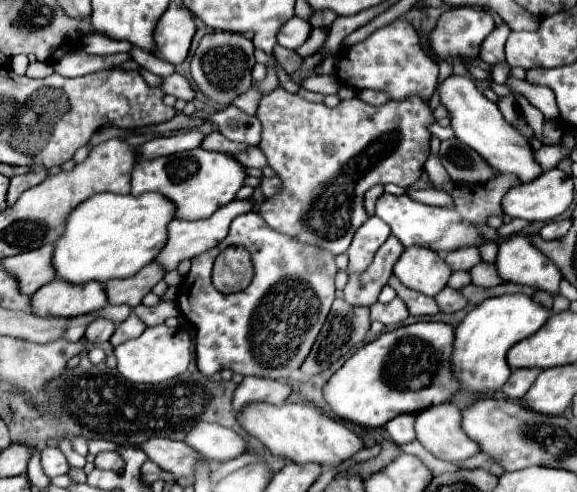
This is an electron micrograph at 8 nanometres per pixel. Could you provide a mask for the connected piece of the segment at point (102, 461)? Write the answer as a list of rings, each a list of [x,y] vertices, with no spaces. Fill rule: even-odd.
[[[100,452],[94,460],[94,466],[100,470],[114,470],[116,474],[124,474],[124,460],[118,452]]]

